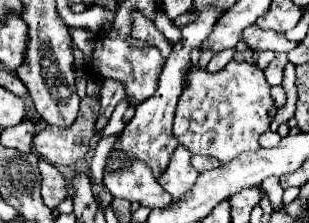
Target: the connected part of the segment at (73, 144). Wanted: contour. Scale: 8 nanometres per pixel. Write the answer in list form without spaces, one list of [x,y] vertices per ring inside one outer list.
[[[86,96],[80,102],[76,124],[72,124],[68,132],[46,126],[36,134],[34,150],[54,166],[74,166],[82,162],[96,138],[96,112],[100,112],[100,100],[96,96]]]

